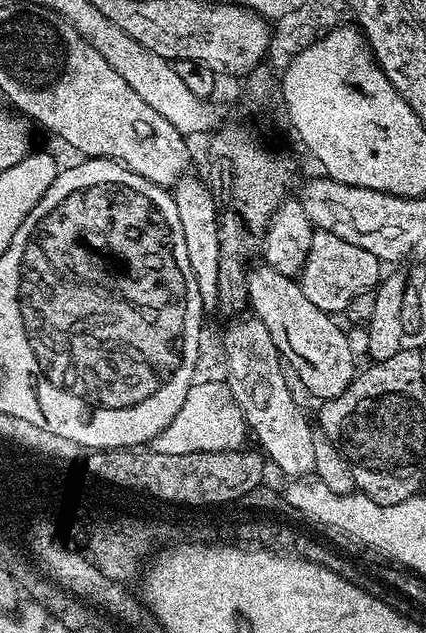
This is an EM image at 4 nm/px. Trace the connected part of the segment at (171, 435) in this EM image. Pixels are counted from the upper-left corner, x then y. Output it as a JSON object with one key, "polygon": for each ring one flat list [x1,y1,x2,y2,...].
{"polygon":[[194,381,187,392,187,400,183,400,183,408,175,412,175,420,163,428,147,444,148,449,159,452,163,456,183,456,191,452,213,452,215,450,242,449,246,431,243,419,233,401,233,394,228,385,217,382]]}

